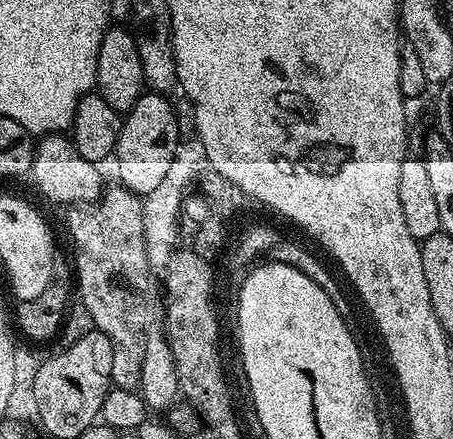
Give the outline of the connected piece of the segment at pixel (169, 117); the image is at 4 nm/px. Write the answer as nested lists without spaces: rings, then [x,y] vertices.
[[[145,91],[139,102],[123,117],[120,125],[120,137],[114,153],[115,179],[137,196],[146,197],[169,176],[170,164],[176,159],[176,147],[181,140],[172,100],[167,95]]]

